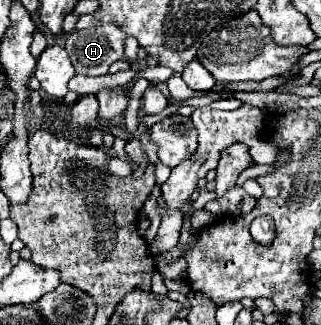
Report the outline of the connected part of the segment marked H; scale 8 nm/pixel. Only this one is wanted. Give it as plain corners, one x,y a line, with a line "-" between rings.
108,23
68,33
64,47
76,73
96,77
106,75
110,65
124,57
124,39
126,33

